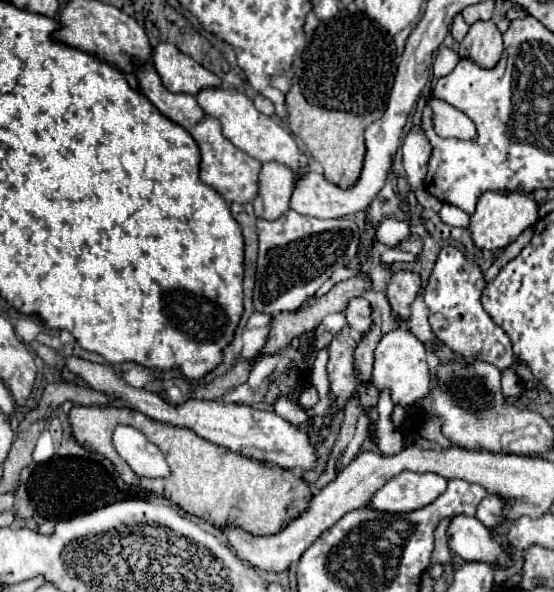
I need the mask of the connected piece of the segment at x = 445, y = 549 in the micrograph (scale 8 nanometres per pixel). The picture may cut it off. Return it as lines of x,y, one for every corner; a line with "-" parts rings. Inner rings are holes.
445,519
445,521
439,521
437,529
435,529
435,549
433,549
433,555
431,555
431,565
435,563
453,563
453,557
451,557
451,549
449,549
449,537
447,537
447,527
451,525
451,519

